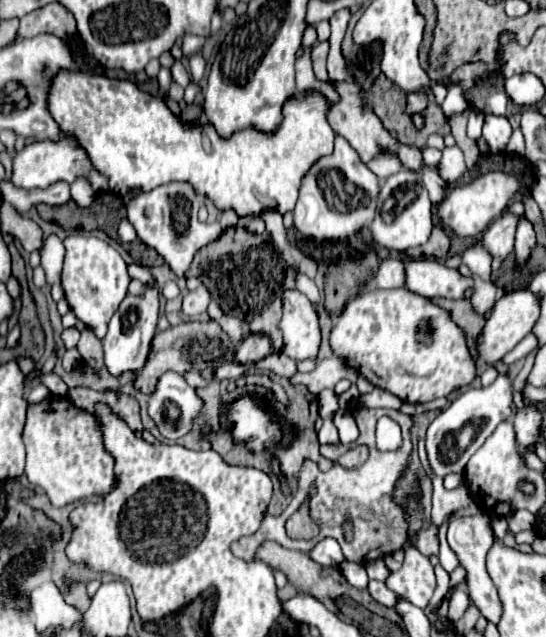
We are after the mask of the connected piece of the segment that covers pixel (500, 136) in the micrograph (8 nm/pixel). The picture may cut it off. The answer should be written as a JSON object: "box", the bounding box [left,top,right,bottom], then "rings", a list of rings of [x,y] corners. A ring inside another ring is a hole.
{"box":[482,115,512,151],"rings":[[[486,115],[484,129],[482,129],[482,137],[492,147],[492,151],[502,151],[508,145],[510,135],[512,135],[512,127],[510,127],[508,117]]]}

